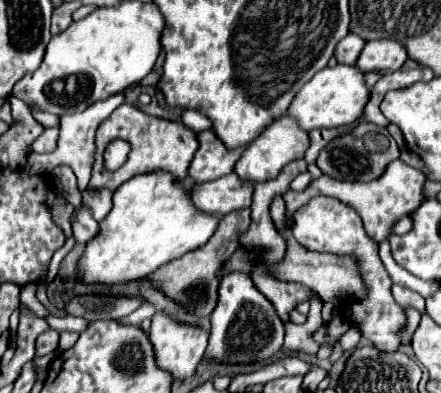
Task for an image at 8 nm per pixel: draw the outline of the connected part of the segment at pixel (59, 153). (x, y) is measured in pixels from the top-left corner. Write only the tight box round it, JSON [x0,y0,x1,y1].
[23,94,123,186]

